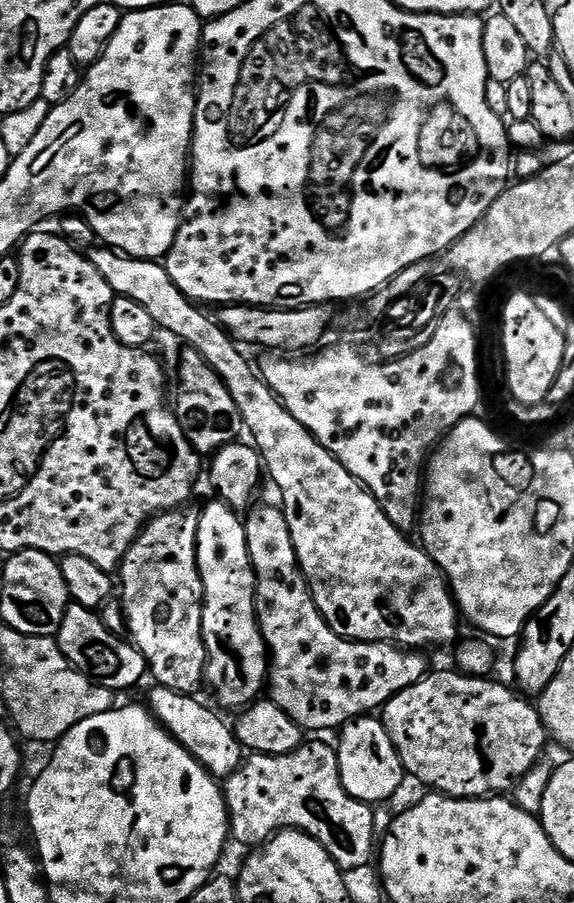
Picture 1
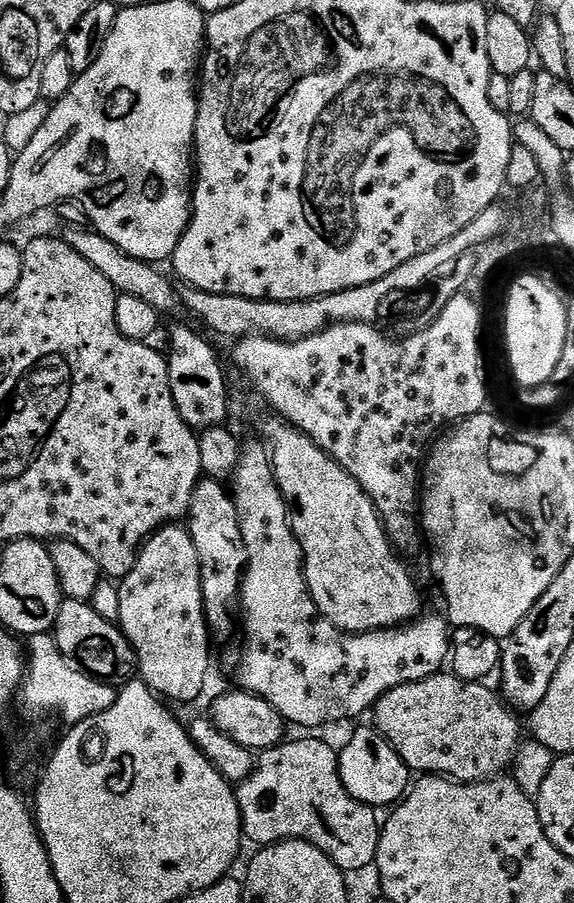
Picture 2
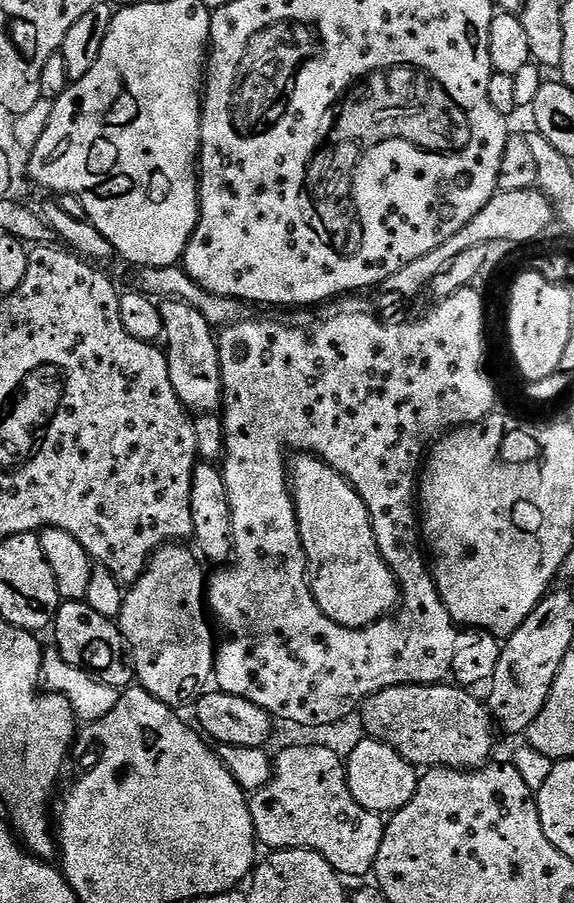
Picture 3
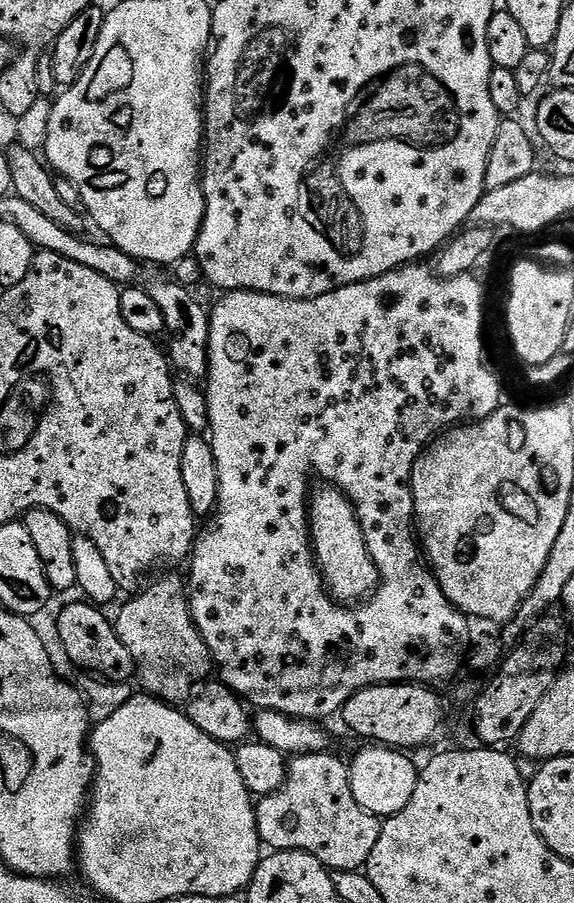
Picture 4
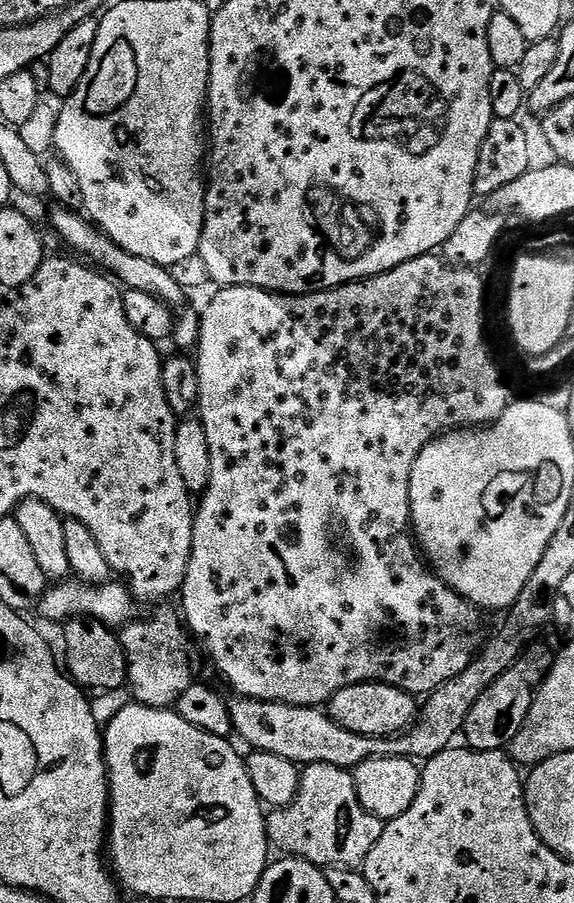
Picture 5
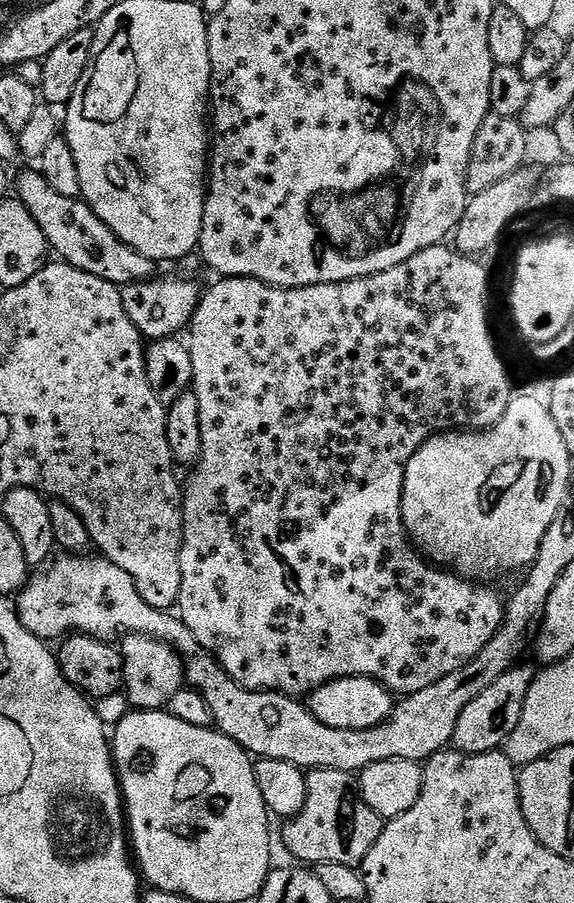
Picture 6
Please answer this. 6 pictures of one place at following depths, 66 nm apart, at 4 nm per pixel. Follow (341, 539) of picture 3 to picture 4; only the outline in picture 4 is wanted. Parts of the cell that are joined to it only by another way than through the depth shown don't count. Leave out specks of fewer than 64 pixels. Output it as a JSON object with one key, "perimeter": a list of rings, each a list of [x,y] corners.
{"perimeter":[[[320,486],[311,493],[308,510],[308,527],[312,537],[312,547],[316,558],[316,567],[322,573],[322,579],[332,597],[337,602],[360,602],[372,595],[376,585],[380,583],[380,575],[374,566],[372,556],[368,552],[368,544],[364,540],[364,531],[360,519],[356,517],[356,507],[347,496],[335,486]]]}

